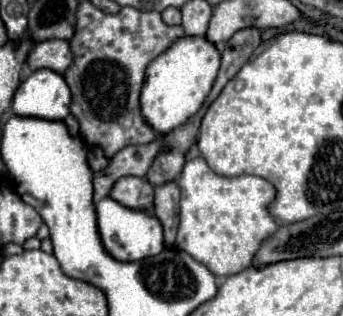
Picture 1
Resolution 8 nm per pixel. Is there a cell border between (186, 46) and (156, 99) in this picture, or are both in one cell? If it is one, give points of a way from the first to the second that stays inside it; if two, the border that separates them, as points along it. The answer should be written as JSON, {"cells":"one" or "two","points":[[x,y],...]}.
{"cells":"one","points":[[173,69]]}

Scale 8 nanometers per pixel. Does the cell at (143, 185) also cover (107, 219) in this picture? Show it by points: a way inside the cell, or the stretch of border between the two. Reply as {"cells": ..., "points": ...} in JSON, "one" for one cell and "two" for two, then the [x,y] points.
{"cells":"two","points":[[109,195],[114,200],[116,200],[116,202],[120,202],[120,204],[123,204],[128,208],[135,208],[138,210],[147,210],[152,212]]}

